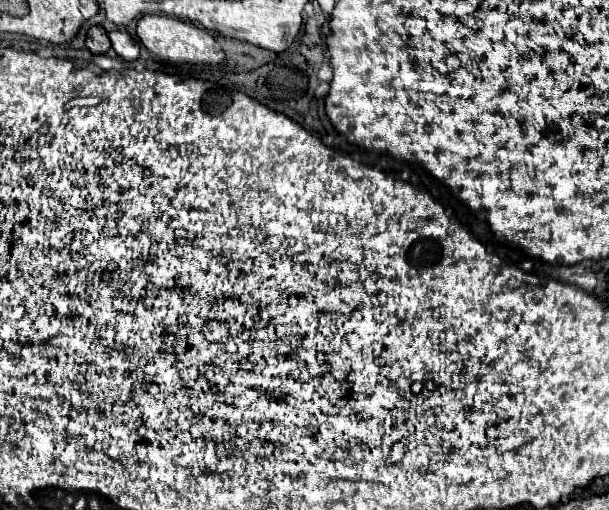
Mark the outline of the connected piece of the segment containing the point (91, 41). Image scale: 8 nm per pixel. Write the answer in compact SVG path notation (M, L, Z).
M100 25L92 27L92 29L88 31L88 37L86 37L86 47L88 47L88 51L94 53L94 55L102 55L102 53L106 53L106 51L112 47L106 29L100 27Z

